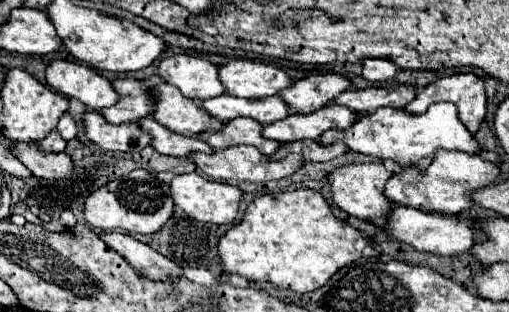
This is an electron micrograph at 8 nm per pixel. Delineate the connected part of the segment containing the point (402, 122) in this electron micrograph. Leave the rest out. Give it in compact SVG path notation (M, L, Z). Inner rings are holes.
M453 103L431 105L423 115L409 115L403 109L381 107L371 115L363 115L345 131L339 131L339 129L325 131L319 139L319 143L329 145L339 139L351 151L373 155L377 159L393 159L399 165L417 165L417 167L427 167L437 149L457 149L457 151L465 151L465 153L479 151L479 143L465 129L465 125L461 125Z

